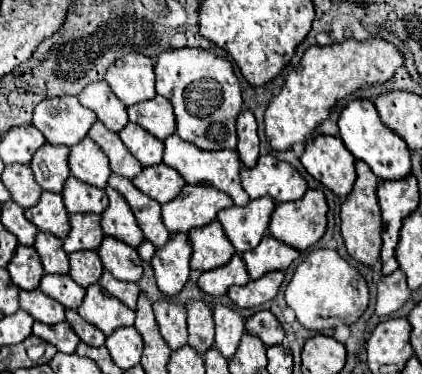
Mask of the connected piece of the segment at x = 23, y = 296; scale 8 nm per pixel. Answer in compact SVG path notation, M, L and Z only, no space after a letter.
M20 291L20 309L30 313L36 321L54 325L64 321L64 307L58 301L52 301L48 295L36 291Z

